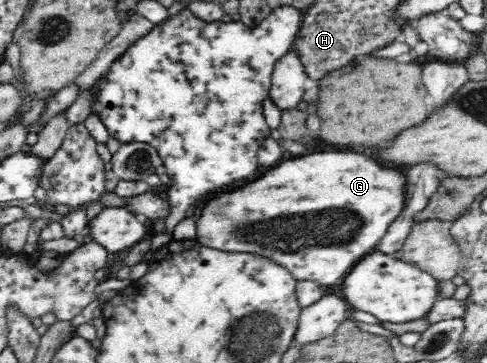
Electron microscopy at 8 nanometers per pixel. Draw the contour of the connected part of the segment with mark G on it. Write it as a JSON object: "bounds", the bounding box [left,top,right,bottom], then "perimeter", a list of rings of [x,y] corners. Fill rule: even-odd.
{"bounds":[194,153,404,285],"perimeter":[[[313,153],[283,161],[249,185],[204,200],[199,217],[194,219],[195,239],[201,245],[219,251],[269,257],[288,269],[296,281],[311,280],[321,285],[333,285],[342,281],[355,264],[375,249],[389,224],[404,208],[403,175],[397,169],[381,167],[361,153]]]}

